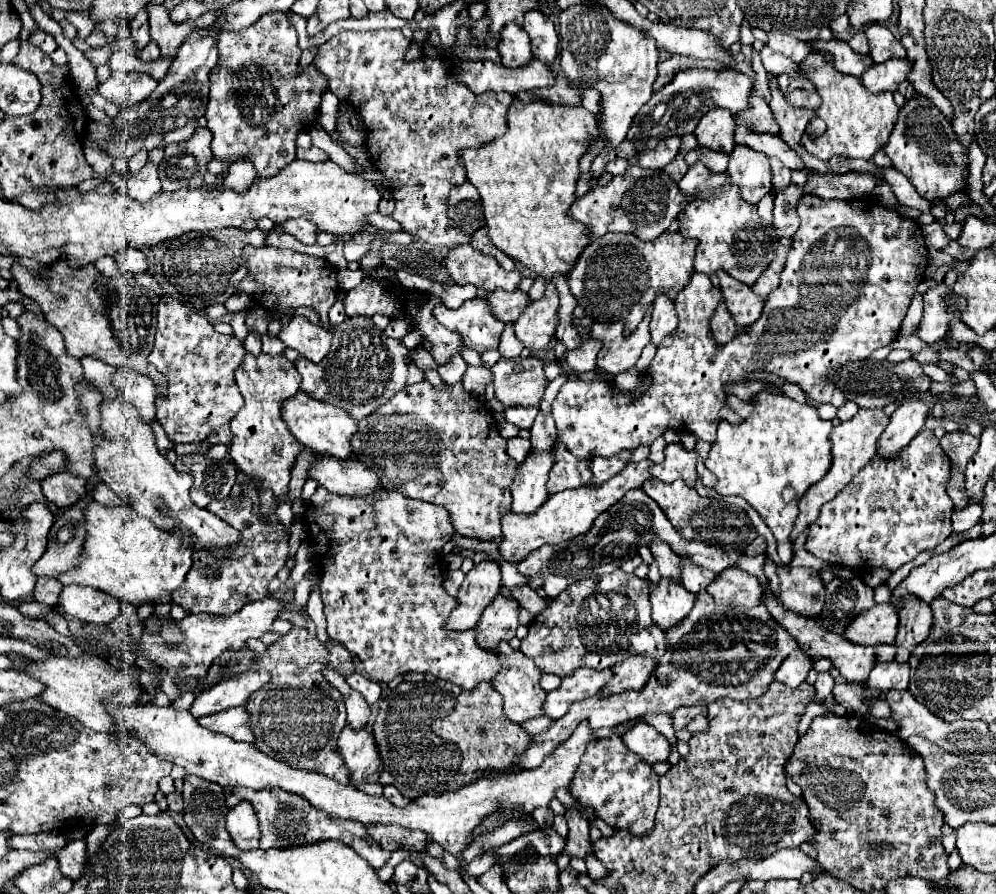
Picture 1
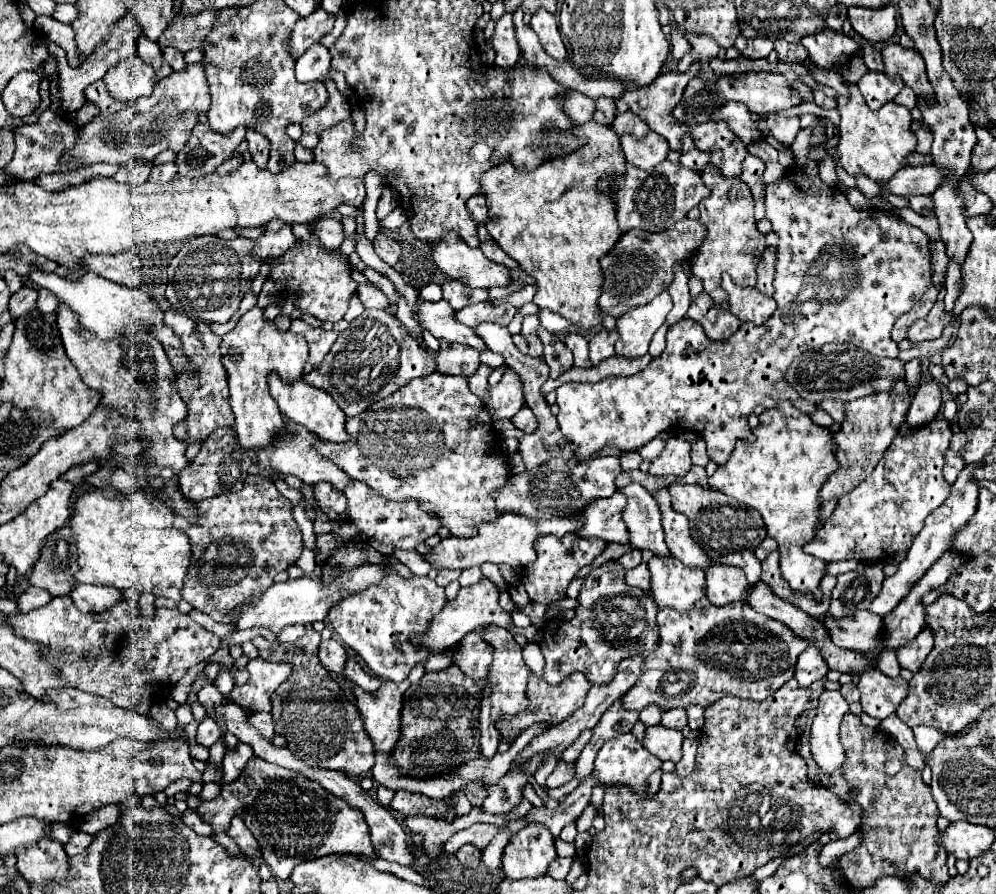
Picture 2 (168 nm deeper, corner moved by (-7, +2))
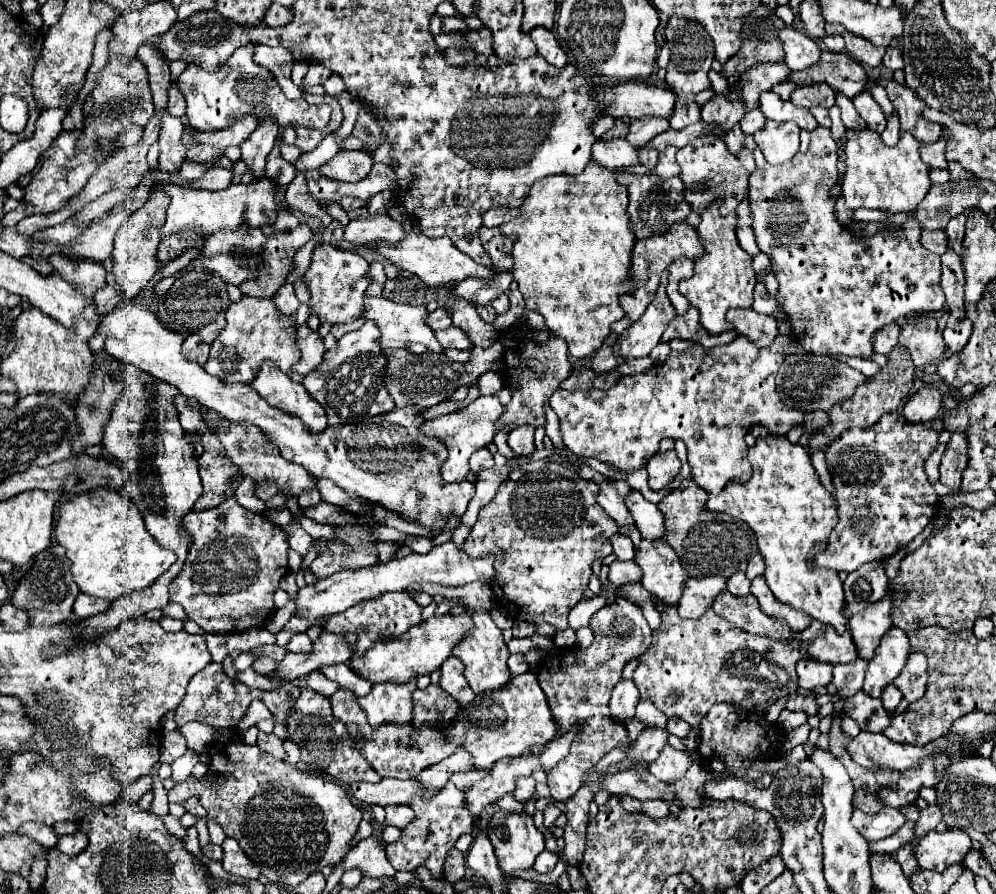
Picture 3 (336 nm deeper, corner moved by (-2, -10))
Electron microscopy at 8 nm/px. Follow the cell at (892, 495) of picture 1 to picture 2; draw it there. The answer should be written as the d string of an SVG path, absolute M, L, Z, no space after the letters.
M933 419L911 437L895 437L871 475L837 501L833 515L815 539L805 543L803 551L823 561L857 559L861 563L889 561L897 553L905 553L923 529L925 519L949 497L951 485L943 479L941 469L951 435L947 419Z

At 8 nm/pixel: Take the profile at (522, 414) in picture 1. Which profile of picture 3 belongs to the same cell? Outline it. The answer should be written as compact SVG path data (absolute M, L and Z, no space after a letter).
M532 425L516 427L508 435L508 445L518 455L532 455L532 451L534 451L534 427Z

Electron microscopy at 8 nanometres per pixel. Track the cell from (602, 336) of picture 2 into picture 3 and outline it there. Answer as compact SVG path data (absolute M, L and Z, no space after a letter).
M610 333L606 339L604 339L604 345L594 353L592 357L592 369L598 371L598 373L606 373L606 371L612 371L618 367L618 357L614 355L612 347L616 343L616 333Z

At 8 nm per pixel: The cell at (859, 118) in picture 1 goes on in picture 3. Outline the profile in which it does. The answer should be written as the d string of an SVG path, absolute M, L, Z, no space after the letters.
M870 129L864 131L846 131L846 177L842 183L842 195L846 199L846 207L856 211L860 207L878 209L888 215L906 213L914 215L918 203L926 197L932 181L928 177L930 167L920 159L920 145L918 141L904 133L896 147L886 147L878 133Z

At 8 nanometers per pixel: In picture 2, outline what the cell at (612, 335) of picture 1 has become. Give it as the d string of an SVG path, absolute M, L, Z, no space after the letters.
M661 291L645 307L631 309L623 317L619 317L615 325L619 333L619 341L615 343L615 353L627 359L643 357L649 349L651 337L665 323L665 317L671 311L671 307L673 303L669 293Z

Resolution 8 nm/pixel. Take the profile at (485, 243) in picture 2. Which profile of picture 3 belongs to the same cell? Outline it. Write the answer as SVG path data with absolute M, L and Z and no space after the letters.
M482 227L480 241L482 241L486 253L490 255L496 271L510 271L512 269L512 257L510 257L512 239L510 237L504 237L498 227L494 227L494 229Z

